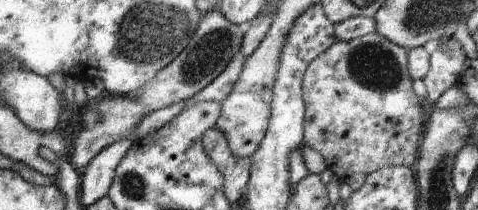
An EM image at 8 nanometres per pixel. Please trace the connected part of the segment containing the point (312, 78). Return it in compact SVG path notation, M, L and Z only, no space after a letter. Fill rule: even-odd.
M377 32L349 41L336 40L329 49L309 63L302 88L306 107L304 145L321 155L326 169L338 177L341 184L347 183L354 192L365 185L367 175L378 169L387 166L415 166L425 123L420 101L413 91L408 55L404 47Z

